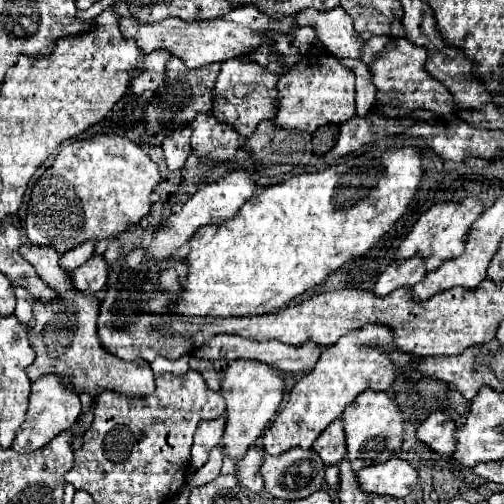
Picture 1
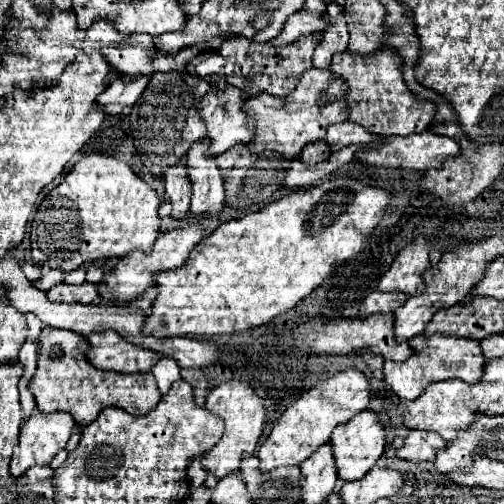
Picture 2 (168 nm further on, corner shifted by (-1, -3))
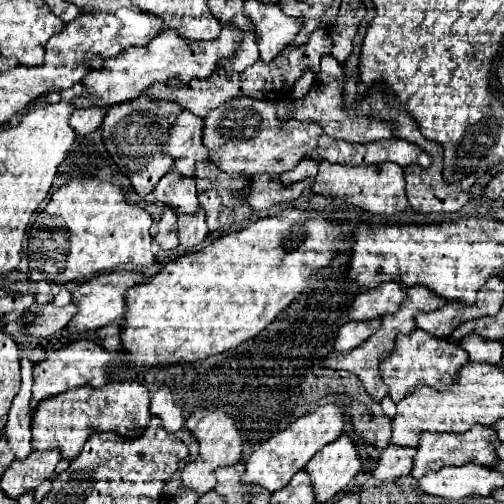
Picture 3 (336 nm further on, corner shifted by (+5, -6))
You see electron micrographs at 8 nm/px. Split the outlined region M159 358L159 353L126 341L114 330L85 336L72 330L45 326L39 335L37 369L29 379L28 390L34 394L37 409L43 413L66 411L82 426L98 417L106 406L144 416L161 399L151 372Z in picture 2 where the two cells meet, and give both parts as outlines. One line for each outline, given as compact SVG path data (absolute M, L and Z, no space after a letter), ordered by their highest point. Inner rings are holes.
M45 326L39 335L37 369L28 383L37 409L43 413L66 411L76 424L88 425L104 407L124 409L134 416L144 416L158 404L161 393L152 372L120 373L103 371L88 360L90 343L87 336L68 330Z
M114 330L93 333L87 336L87 341L90 343L88 360L103 371L148 373L160 358L159 353L126 341Z

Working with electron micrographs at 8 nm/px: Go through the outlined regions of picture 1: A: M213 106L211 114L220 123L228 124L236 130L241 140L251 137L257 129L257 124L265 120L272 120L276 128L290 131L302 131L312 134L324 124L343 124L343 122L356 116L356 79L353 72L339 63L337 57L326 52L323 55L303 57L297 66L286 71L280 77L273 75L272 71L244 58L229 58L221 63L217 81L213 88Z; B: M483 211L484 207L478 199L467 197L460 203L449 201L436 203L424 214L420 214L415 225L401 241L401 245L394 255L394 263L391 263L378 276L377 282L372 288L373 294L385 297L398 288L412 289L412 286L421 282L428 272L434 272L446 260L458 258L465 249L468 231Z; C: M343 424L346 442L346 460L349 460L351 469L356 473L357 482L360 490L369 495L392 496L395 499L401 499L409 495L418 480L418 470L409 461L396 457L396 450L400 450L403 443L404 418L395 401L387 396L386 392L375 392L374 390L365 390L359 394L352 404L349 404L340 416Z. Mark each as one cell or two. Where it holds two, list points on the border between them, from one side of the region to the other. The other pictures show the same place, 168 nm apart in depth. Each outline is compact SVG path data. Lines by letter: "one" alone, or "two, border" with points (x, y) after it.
A: two, border (278, 77), (275, 83), (276, 113), (272, 119)
B: two, border (394, 263), (400, 263), (416, 255), (424, 263), (424, 268), (427, 272)
C: two, border (395, 457), (393, 456), (385, 461), (367, 465), (355, 472)

